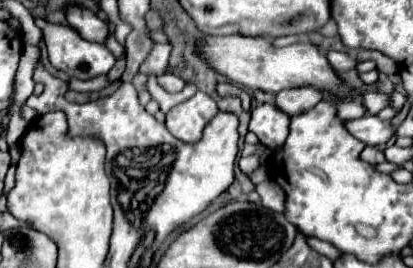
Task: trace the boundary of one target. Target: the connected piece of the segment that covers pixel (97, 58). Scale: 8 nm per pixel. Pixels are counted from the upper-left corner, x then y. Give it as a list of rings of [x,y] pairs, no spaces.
[[[38,18],[36,20],[36,26],[42,30],[42,38],[44,38],[44,44],[48,48],[48,56],[50,56],[50,62],[54,68],[60,68],[64,70],[66,74],[74,76],[74,78],[92,78],[96,74],[106,74],[116,58],[112,60],[112,52],[104,46],[104,44],[96,44],[96,42],[86,42],[84,38],[80,38],[80,34],[70,28],[70,26],[64,26],[64,24],[52,24],[44,18]]]

